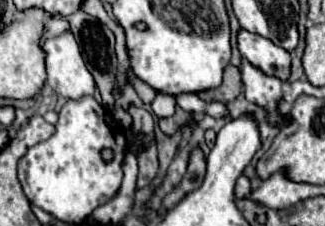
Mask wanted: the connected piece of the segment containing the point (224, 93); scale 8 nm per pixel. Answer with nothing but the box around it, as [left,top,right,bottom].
[215,66,241,102]

